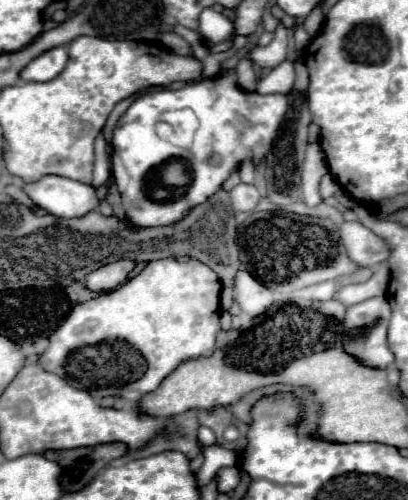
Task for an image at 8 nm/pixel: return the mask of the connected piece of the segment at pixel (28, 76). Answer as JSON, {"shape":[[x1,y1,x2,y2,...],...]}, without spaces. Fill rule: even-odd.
{"shape":[[63,46,51,48,47,52,43,52,41,56,37,56,35,60,31,60,19,74,21,82,49,82,53,78,57,78,65,64,67,64,67,52]]}

